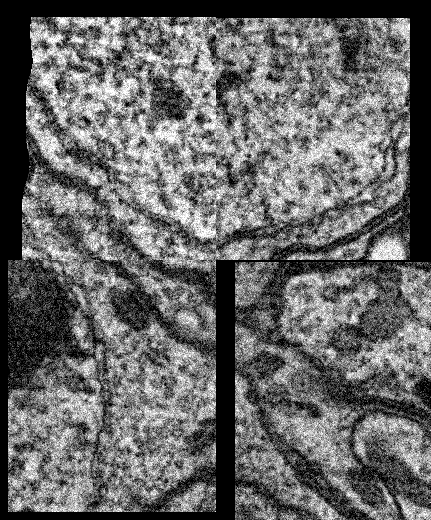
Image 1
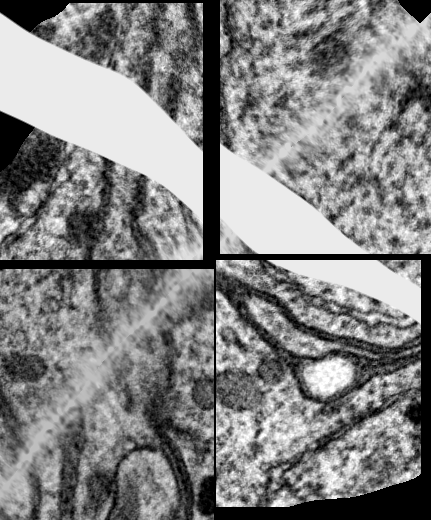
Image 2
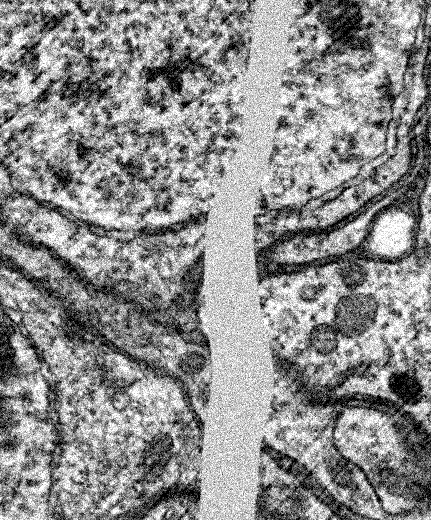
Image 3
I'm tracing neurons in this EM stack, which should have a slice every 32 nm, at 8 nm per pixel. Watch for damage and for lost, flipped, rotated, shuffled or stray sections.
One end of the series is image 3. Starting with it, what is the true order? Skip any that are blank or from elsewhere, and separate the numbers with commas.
3, 2, 1

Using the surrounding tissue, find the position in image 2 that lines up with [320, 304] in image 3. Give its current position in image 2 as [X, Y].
[226, 352]

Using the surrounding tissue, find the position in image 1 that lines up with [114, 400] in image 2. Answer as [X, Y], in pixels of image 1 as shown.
[300, 420]

